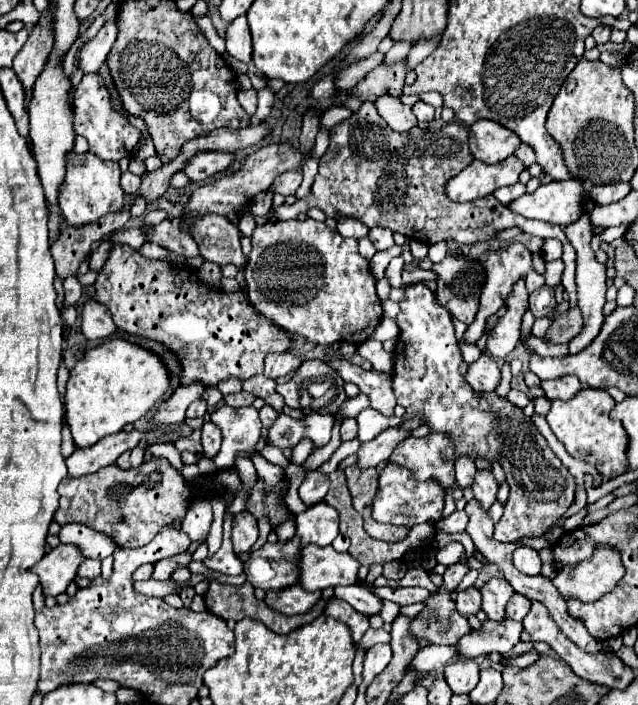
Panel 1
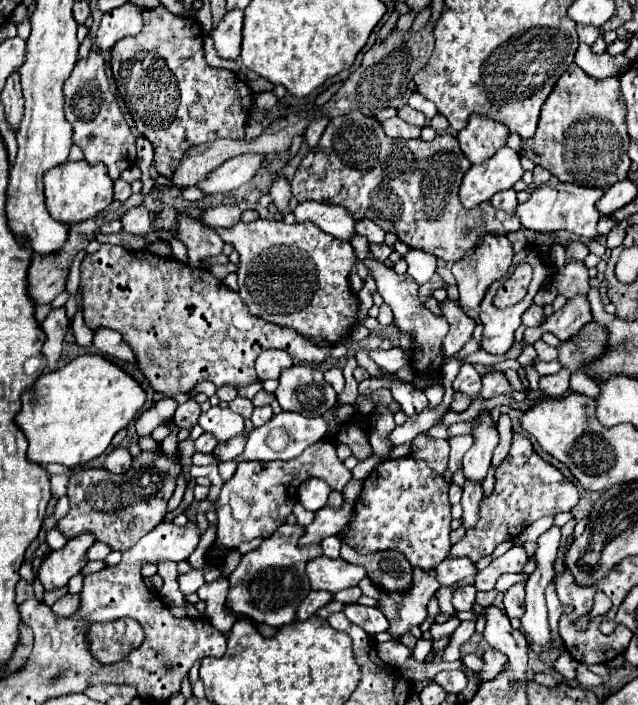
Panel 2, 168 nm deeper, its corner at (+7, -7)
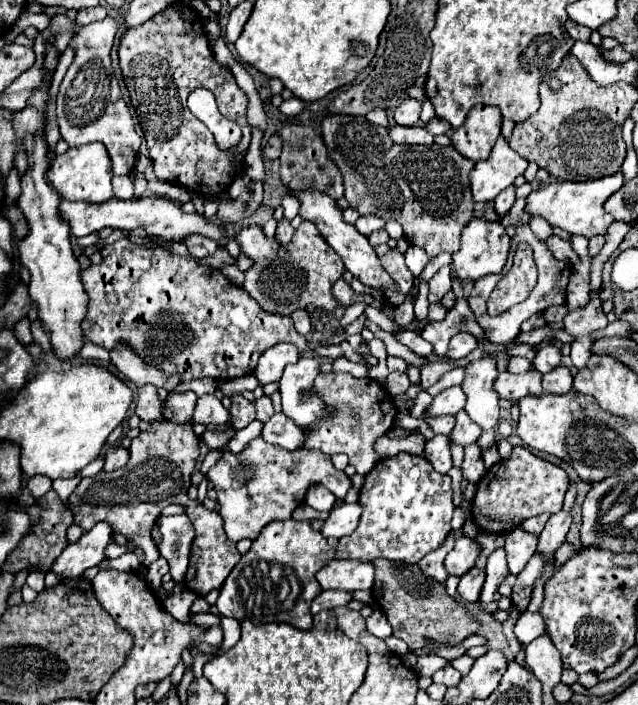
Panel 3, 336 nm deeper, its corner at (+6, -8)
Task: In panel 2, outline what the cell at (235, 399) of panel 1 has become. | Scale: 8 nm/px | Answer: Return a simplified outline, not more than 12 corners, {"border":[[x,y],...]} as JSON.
{"border":[[236,397],[228,403],[234,413],[250,419],[254,409],[250,399]]}

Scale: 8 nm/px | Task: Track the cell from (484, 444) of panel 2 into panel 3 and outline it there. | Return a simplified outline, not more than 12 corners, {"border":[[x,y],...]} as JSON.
{"border":[[495,358],[465,366],[465,410],[483,430],[477,444],[495,444],[499,396]]}

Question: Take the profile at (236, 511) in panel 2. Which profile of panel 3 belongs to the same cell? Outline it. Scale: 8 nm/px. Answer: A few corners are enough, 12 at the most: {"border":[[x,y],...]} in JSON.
{"border":[[257,436],[221,448],[215,484],[231,542],[289,520],[311,484],[351,488],[331,456]]}

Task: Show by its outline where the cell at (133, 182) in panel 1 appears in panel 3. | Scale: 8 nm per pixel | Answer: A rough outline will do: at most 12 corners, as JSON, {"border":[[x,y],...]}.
{"border":[[129,176],[113,178],[113,194],[121,200],[133,198]]}

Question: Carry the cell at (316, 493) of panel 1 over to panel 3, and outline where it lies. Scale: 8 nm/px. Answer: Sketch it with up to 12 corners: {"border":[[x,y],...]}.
{"border":[[325,486],[309,488],[305,504],[319,512],[333,510],[337,498]]}

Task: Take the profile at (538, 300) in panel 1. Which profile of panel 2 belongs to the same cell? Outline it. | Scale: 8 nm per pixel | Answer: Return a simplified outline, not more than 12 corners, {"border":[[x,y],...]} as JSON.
{"border":[[536,303],[522,315],[526,327],[538,327],[544,311]]}

